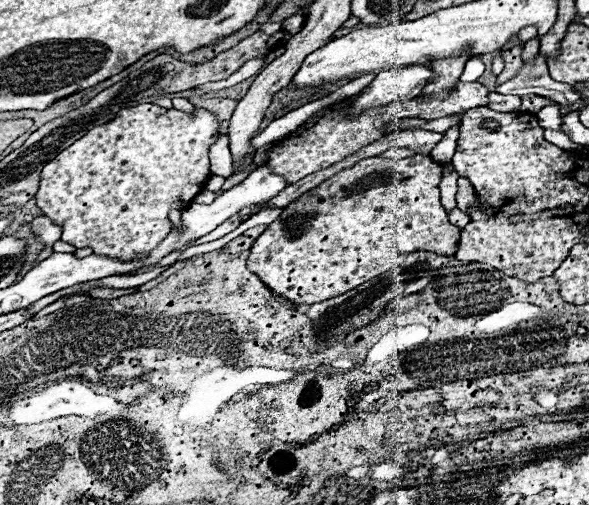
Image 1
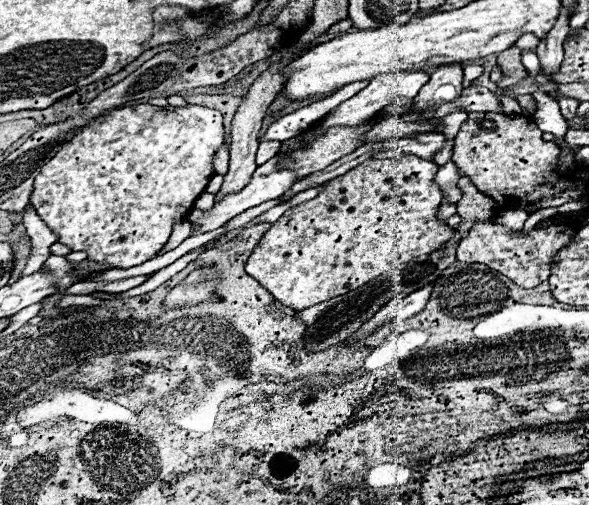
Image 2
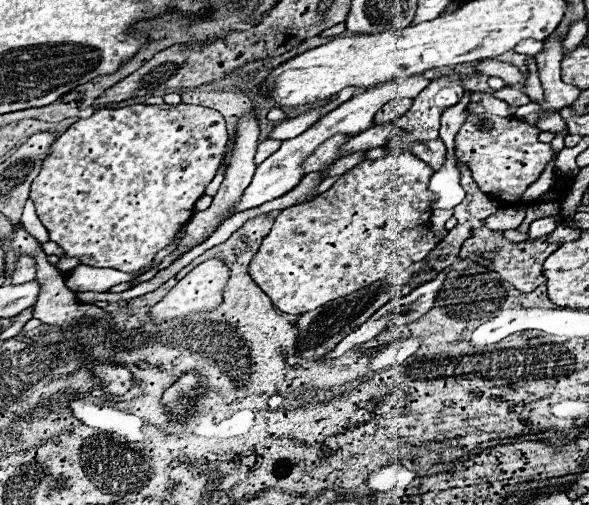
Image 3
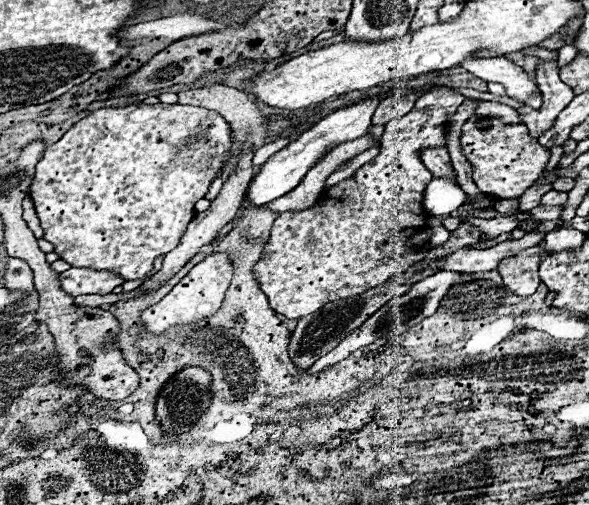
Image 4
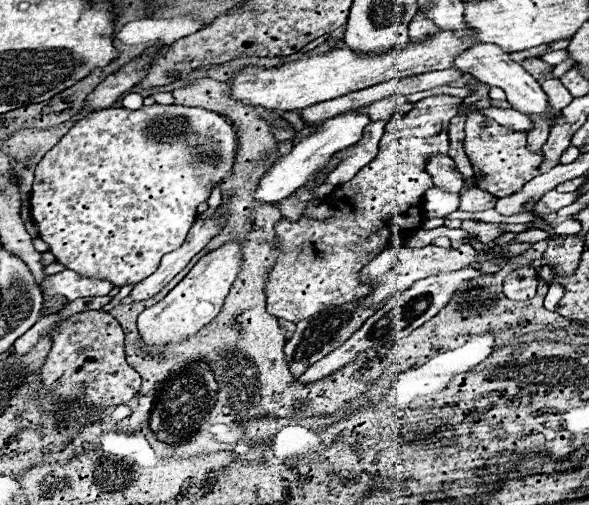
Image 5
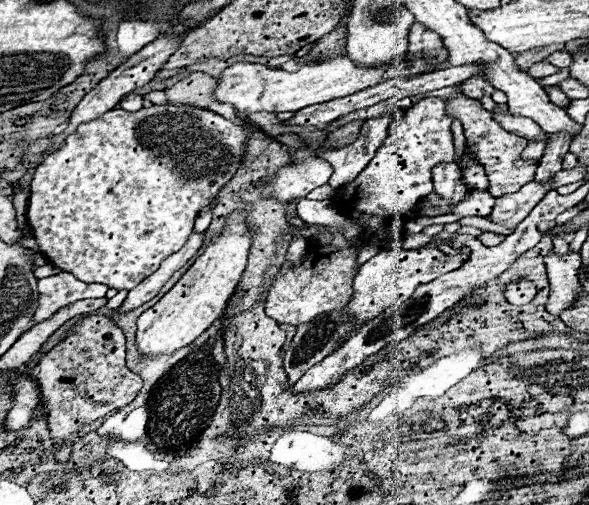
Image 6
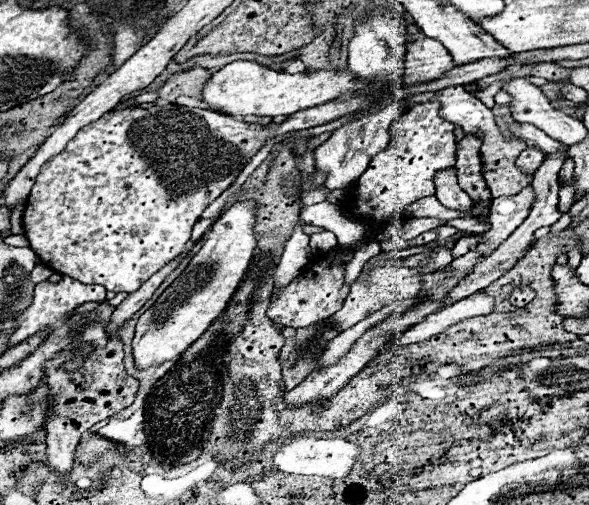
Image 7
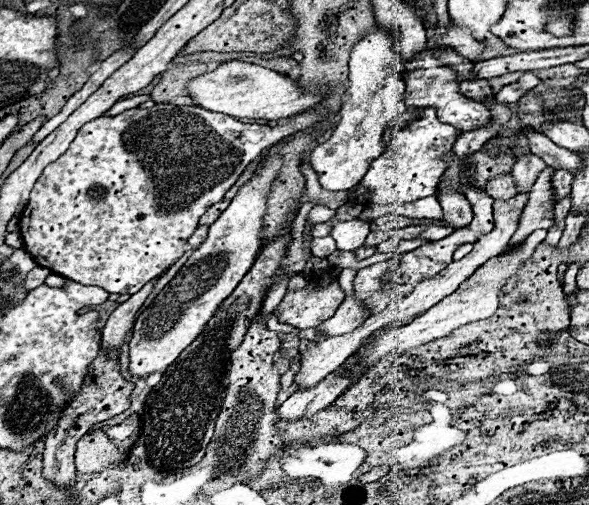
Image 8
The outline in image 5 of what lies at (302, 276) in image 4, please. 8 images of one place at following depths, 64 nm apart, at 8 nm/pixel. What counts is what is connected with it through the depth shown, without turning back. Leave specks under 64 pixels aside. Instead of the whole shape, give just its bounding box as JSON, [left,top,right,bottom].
[266,95,463,324]

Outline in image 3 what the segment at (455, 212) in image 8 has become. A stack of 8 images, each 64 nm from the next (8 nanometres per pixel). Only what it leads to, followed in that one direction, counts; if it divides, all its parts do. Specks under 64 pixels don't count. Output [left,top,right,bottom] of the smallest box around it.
[410,140,446,170]

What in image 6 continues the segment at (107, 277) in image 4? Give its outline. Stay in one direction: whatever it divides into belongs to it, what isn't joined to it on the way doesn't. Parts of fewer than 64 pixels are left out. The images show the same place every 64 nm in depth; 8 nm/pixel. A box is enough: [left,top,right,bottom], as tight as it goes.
[32,274,108,324]

